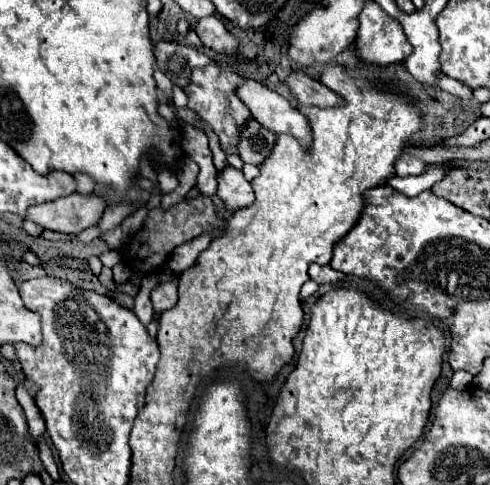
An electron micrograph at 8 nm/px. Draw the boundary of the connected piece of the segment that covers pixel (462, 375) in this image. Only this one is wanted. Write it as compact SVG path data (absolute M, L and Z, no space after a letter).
M456 371L454 372L454 376L452 376L452 380L450 380L450 386L457 390L464 390L471 386L473 381L473 376L466 371Z

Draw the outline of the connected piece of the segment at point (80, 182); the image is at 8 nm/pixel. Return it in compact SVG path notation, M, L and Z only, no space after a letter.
M76 174L76 192L86 196L86 194L92 194L96 188L94 188L94 182L90 180L90 176L86 174Z

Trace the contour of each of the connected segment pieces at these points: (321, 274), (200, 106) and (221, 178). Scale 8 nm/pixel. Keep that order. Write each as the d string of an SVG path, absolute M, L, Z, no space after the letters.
M312 264L310 266L310 278L318 284L324 284L324 282L336 282L336 280L344 280L346 276L340 274L338 270L330 268L330 266L320 266L320 264Z
M208 64L202 68L194 68L192 70L192 78L190 84L186 86L186 94L188 94L188 108L192 108L204 122L208 122L212 126L212 130L218 134L220 138L220 146L226 154L236 154L236 144L238 144L238 134L244 126L244 122L250 116L248 108L236 98L234 88L242 82L242 76L238 76L236 72L230 70L222 70L216 64Z
M226 164L224 170L218 174L218 196L224 200L228 212L250 206L254 202L252 184L244 178L242 170L230 164Z

